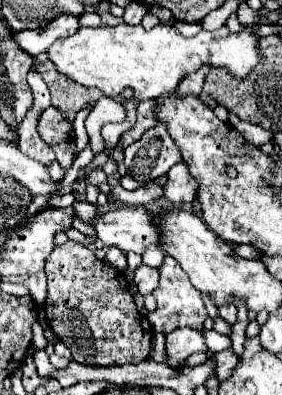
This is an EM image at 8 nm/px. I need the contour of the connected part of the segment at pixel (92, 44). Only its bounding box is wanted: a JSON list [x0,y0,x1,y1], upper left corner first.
[47,25,261,148]

